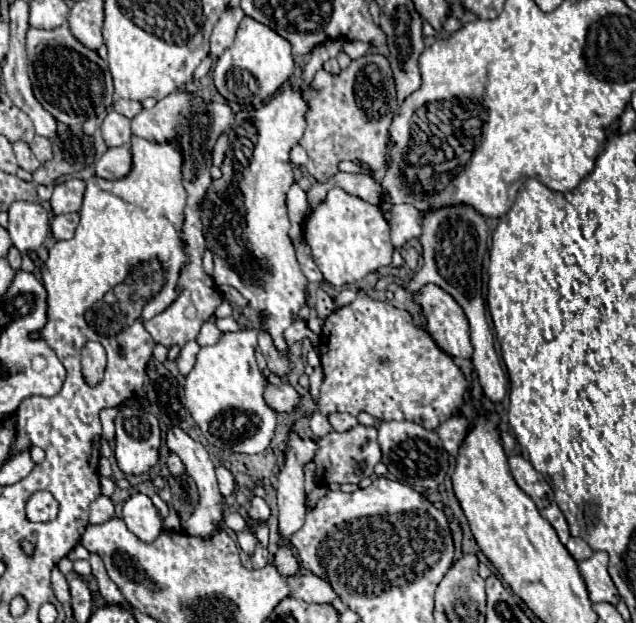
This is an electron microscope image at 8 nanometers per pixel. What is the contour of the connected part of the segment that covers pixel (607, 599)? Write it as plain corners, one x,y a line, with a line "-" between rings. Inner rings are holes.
604,551
594,553
590,559
580,561
578,563
580,575
586,583
588,595
592,603
610,603
610,605
618,605
620,597
618,591
608,575
608,555

